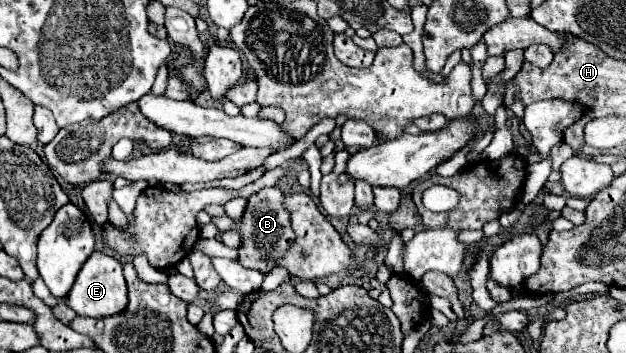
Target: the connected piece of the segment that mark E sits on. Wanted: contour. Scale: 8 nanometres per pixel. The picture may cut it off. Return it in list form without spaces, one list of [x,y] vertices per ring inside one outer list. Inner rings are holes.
[[[96,250],[90,260],[86,260],[86,264],[82,266],[82,270],[76,276],[74,286],[70,288],[70,292],[64,298],[66,306],[70,306],[78,316],[92,316],[92,318],[102,318],[102,316],[112,316],[122,312],[122,308],[126,308],[126,282],[122,276],[122,264]]]

